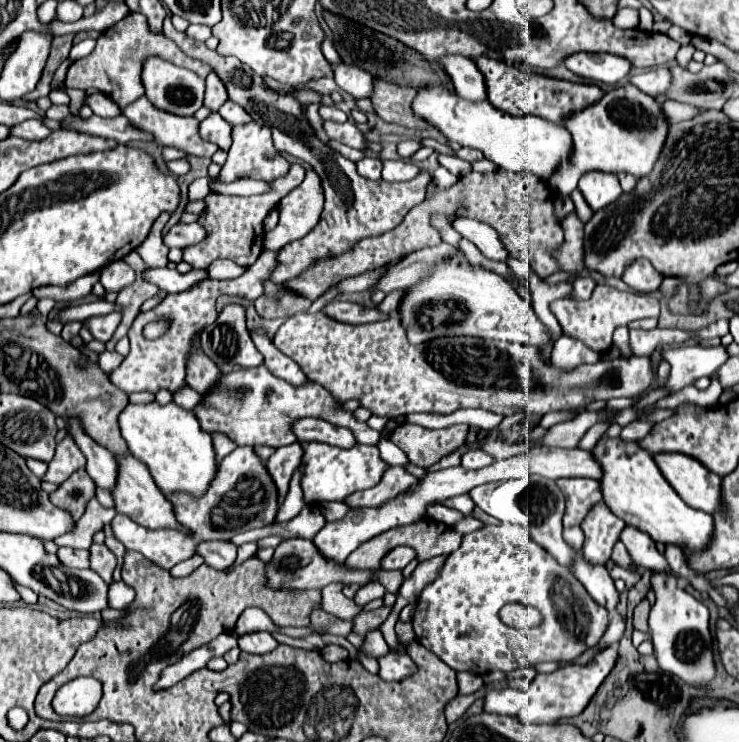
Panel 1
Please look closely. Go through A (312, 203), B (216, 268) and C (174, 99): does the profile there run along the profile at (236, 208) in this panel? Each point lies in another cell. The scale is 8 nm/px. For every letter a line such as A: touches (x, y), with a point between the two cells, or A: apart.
A: touches (292, 189)
B: touches (227, 259)
C: apart

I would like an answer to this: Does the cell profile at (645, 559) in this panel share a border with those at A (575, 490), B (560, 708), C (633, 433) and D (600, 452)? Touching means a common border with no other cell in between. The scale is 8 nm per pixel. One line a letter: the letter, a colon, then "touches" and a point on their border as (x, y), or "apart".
A: apart
B: apart
C: apart
D: touches (641, 531)

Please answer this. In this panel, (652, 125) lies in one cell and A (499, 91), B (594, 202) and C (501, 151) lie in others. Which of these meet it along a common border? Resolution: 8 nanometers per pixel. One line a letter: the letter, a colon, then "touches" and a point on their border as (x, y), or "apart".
A: touches (583, 108)
B: touches (594, 170)
C: touches (569, 154)

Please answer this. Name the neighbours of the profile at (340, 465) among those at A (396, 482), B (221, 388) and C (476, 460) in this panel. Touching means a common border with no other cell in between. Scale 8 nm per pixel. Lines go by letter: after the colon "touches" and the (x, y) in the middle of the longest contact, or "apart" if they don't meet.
A: touches (369, 488)
B: touches (366, 444)
C: apart

